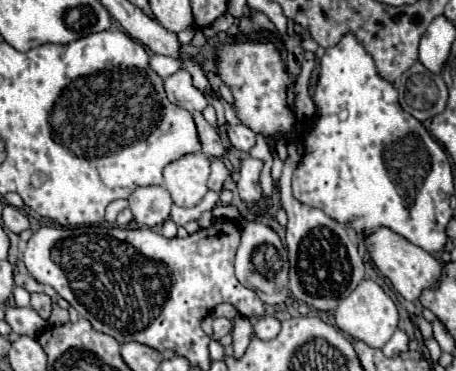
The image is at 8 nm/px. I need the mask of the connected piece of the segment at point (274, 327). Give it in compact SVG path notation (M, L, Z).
M261 317L255 325L253 325L253 335L257 335L259 339L273 339L277 337L281 331L281 321L277 317Z

